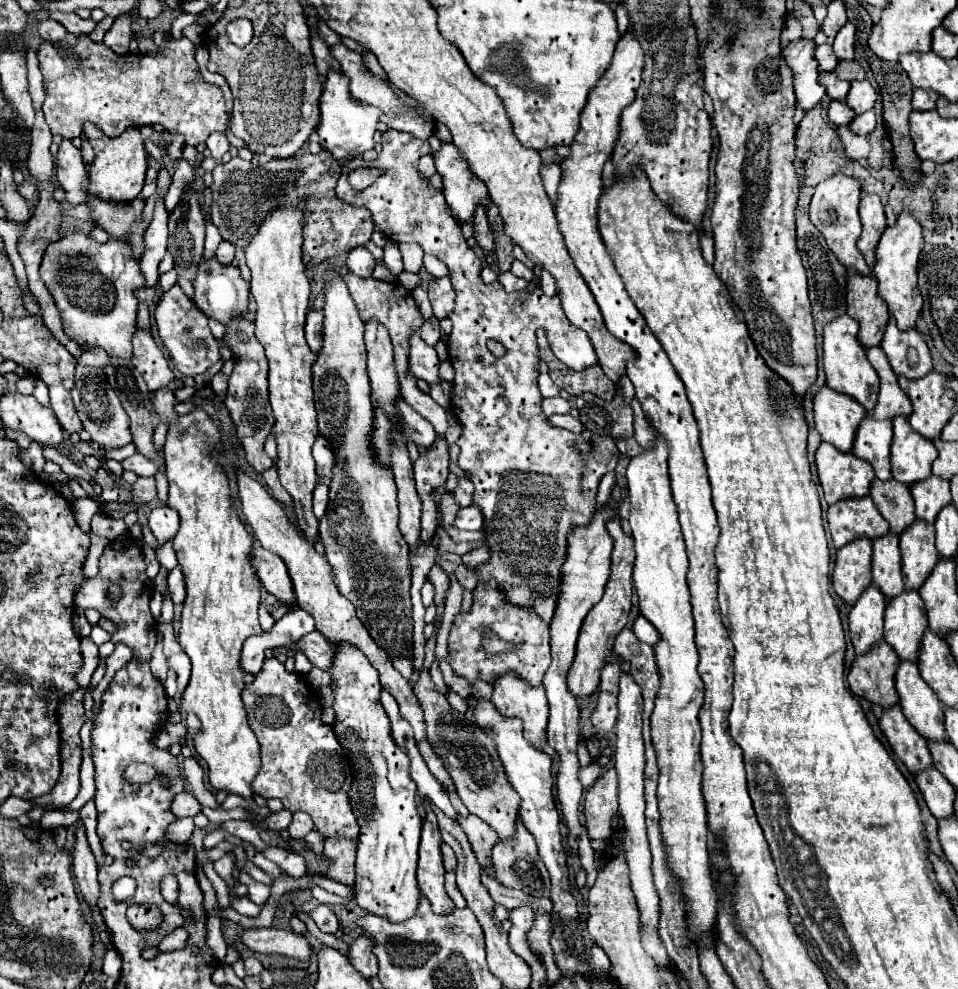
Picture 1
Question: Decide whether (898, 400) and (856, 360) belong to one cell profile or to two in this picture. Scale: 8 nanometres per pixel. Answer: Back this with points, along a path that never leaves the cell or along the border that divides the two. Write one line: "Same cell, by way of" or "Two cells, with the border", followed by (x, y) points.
Two cells, with the border (866, 350), (868, 361), (870, 361), (870, 363), (875, 367), (876, 373), (879, 377), (879, 395), (876, 406), (874, 407), (874, 410), (872, 412)

